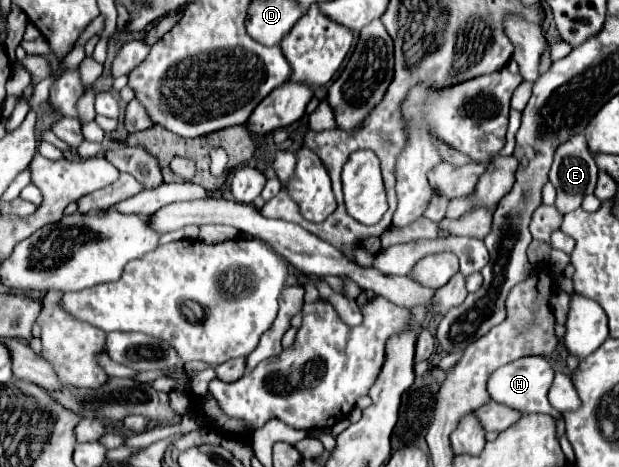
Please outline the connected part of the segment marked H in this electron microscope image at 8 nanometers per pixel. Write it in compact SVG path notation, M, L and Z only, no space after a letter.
M522 357L522 359L516 359L516 361L500 367L498 371L494 371L492 377L488 379L488 391L496 403L504 403L512 409L518 409L524 415L548 413L556 419L562 419L562 415L558 411L554 411L548 403L548 389L550 389L550 383L554 381L554 375L556 373L554 373L550 359L546 359L546 357Z

